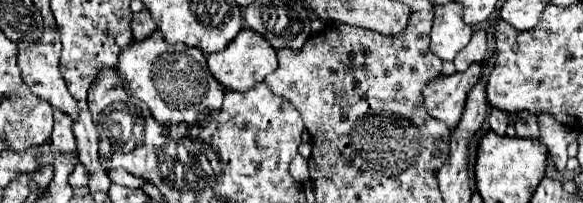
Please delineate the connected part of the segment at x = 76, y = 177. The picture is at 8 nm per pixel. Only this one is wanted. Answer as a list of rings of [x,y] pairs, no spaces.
[[[79,163],[69,177],[69,185],[71,187],[83,187],[83,185],[87,185],[87,181],[89,181],[89,171],[87,171],[85,165]]]

